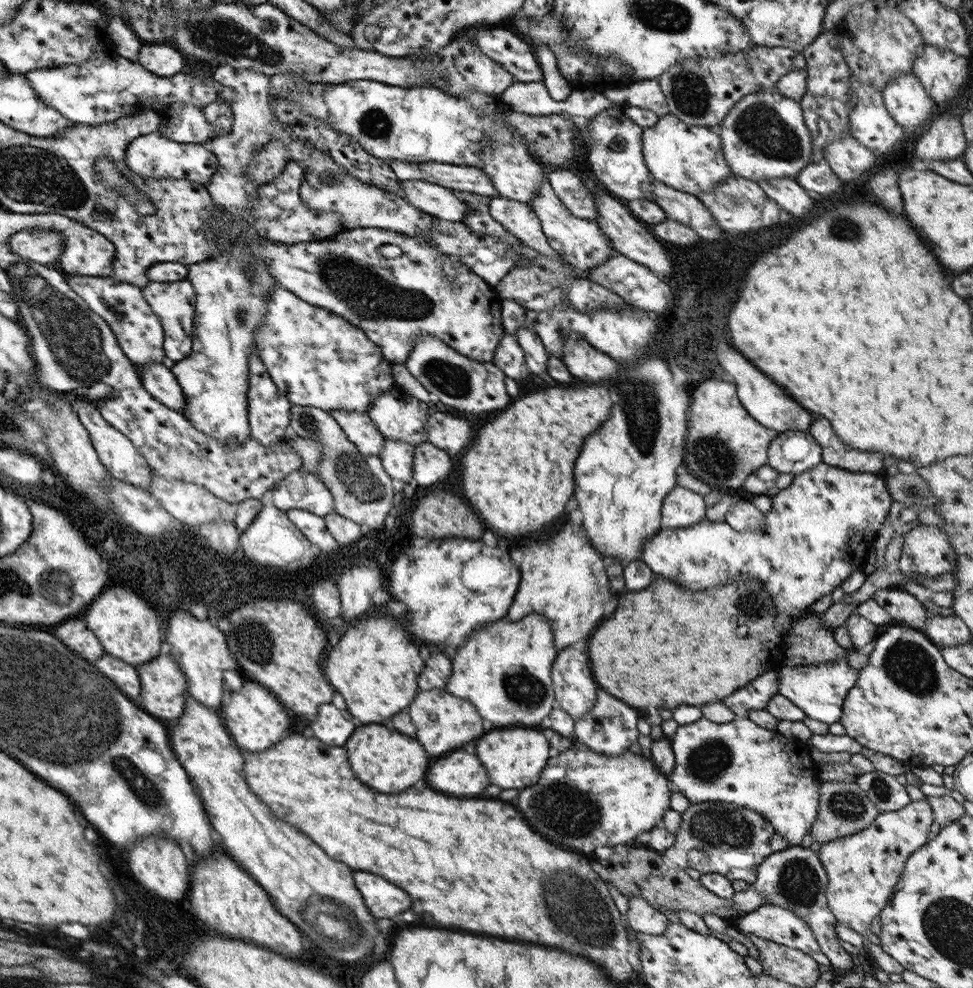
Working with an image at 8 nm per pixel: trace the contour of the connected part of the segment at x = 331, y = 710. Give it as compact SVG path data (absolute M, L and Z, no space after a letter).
M321 704L309 728L313 730L313 736L323 744L343 746L355 730L355 724L351 724L351 720L347 720L333 704Z

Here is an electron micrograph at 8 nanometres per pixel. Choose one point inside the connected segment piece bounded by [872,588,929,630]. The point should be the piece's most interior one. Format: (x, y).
(900, 605)

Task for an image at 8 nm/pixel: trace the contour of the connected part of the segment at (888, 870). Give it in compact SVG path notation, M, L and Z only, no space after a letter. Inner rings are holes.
M926 797L919 801L909 801L909 804L903 808L878 812L874 821L862 831L824 842L820 846L816 855L825 871L825 877L827 877L824 899L837 922L855 930L863 938L869 932L871 920L877 918L879 911L893 894L894 886L900 878L907 857L927 842L927 832L933 822L931 809Z

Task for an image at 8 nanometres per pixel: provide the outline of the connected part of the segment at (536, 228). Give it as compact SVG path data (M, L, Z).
M490 197L488 211L493 220L505 227L525 247L532 248L537 254L547 258L558 256L548 245L537 215L525 202Z

